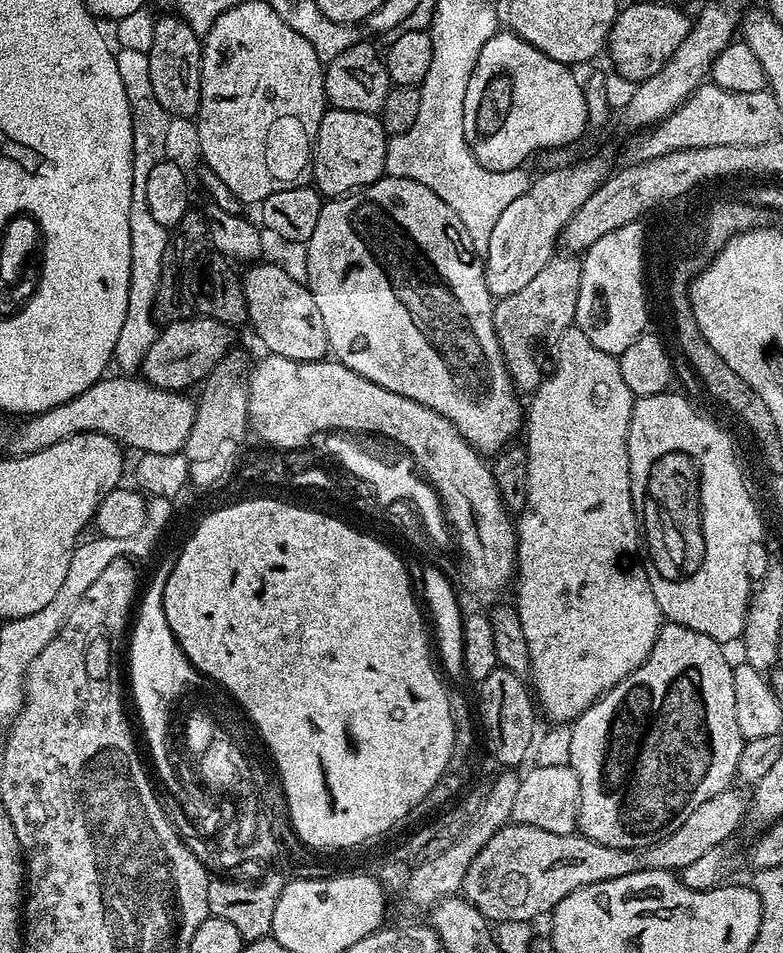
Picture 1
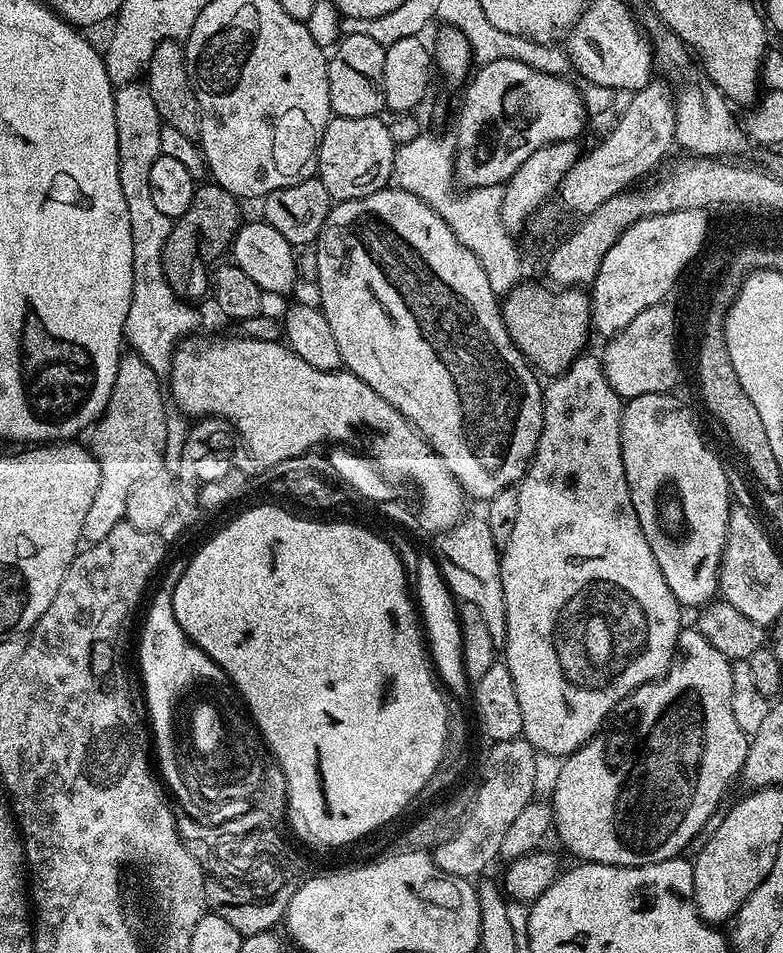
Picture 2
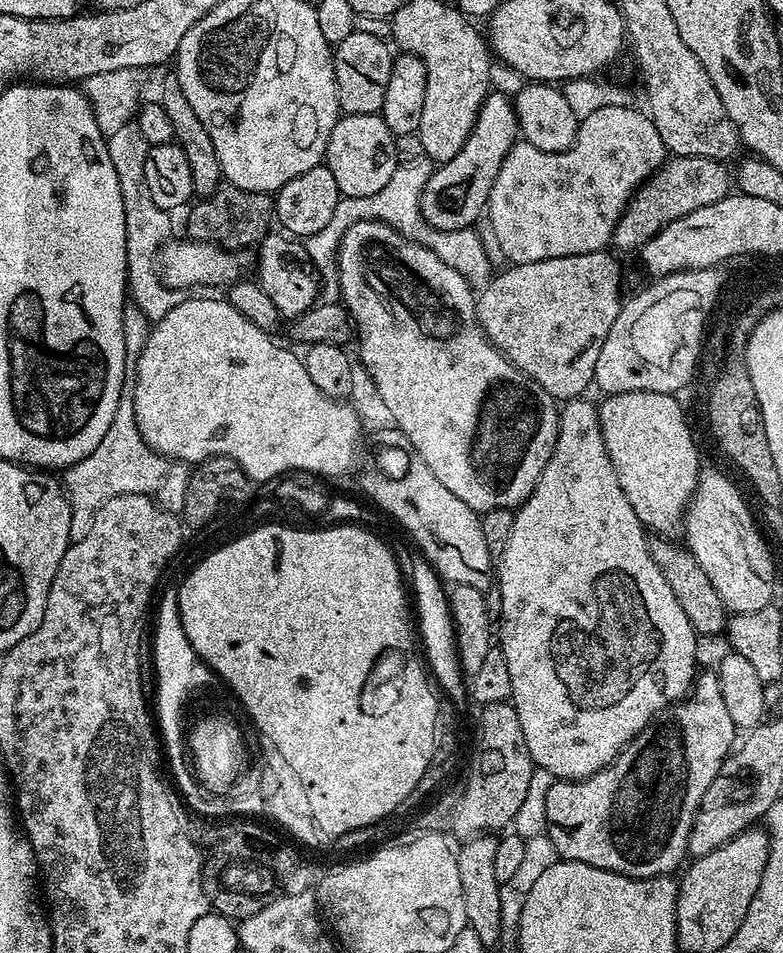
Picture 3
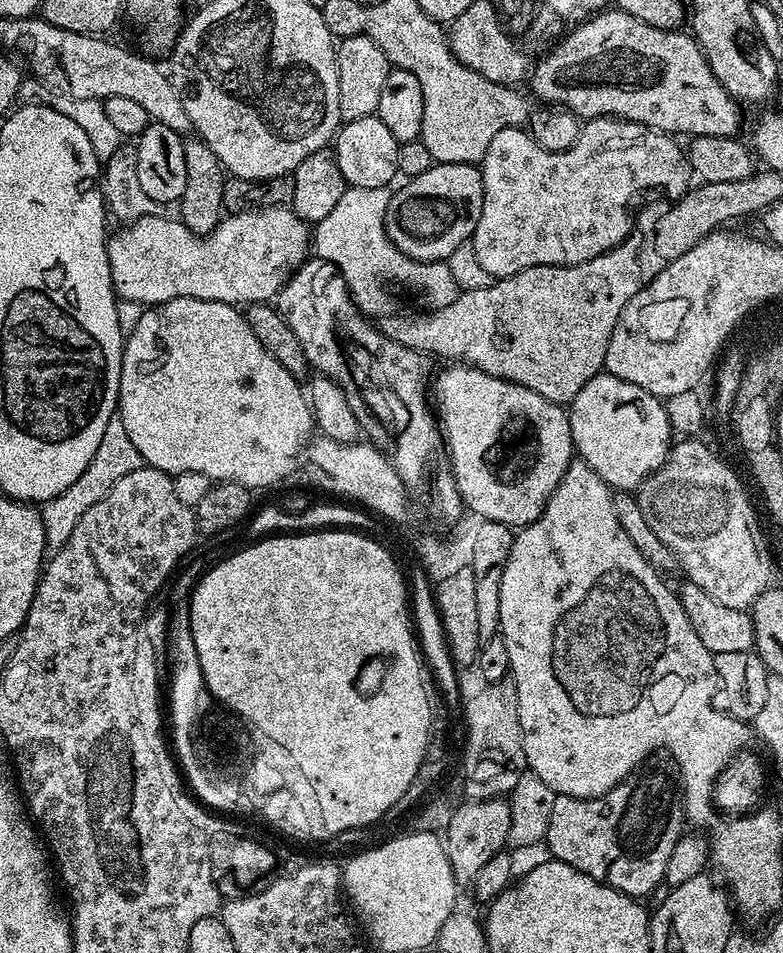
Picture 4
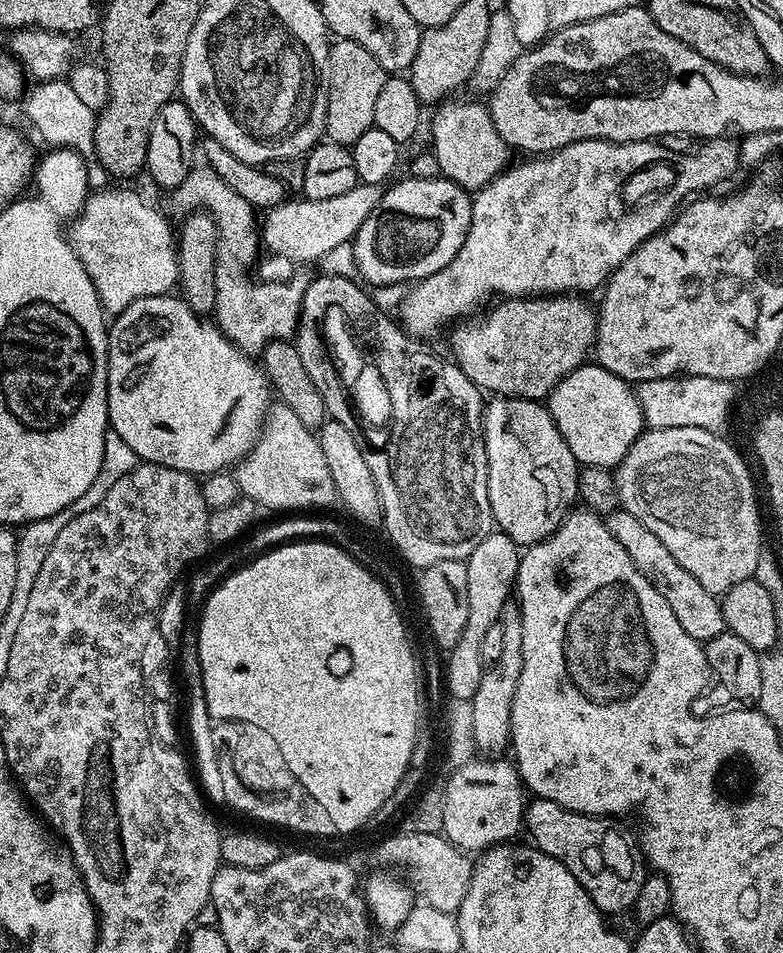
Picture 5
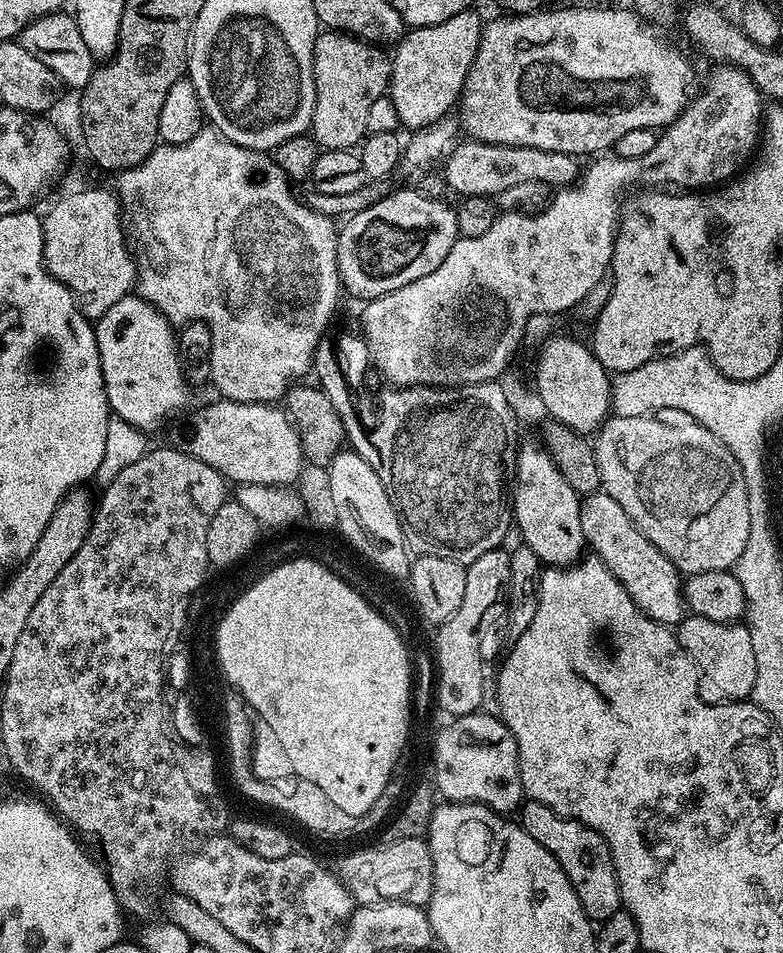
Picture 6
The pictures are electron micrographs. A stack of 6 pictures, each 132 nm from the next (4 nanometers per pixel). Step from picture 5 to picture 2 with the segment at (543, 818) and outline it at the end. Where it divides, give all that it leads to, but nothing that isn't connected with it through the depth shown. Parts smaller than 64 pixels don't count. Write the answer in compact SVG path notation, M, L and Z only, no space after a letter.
M685 627L676 640L676 653L672 655L672 665L668 667L668 671L656 680L638 686L626 698L622 698L622 702L612 711L610 717L613 728L605 727L588 739L578 751L566 757L561 766L557 785L552 788L550 807L553 812L555 835L560 835L561 842L577 856L575 858L577 861L609 864L619 868L637 868L654 862L666 862L677 859L683 853L680 851L703 830L704 823L715 814L728 783L743 773L748 753L749 737L745 736L742 730L738 730L738 722L734 722L734 710L730 710L732 666L733 661L720 654L695 627Z

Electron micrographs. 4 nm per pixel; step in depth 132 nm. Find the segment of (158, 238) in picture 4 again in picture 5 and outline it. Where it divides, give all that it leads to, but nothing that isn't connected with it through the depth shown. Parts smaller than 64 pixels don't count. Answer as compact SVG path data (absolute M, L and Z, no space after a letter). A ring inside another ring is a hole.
M357 183L337 197L316 200L292 198L269 209L265 213L265 220L263 217L260 230L262 246L267 254L266 258L259 259L256 266L259 279L285 282L297 273L298 264L318 260L342 244L347 245L382 196L379 185ZM109 187L107 190L96 190L89 195L84 201L84 205L76 213L71 221L70 227L70 243L74 254L78 258L78 262L82 262L82 266L86 266L86 274L90 274L90 282L94 282L94 290L100 299L100 305L105 310L105 313L115 314L126 310L126 306L130 306L130 302L138 302L138 298L146 298L147 296L163 296L171 293L177 287L180 278L180 267L176 261L176 246L177 241L174 239L174 228L168 225L168 220L155 208L152 204L147 204L142 197L136 192L131 192L128 188Z

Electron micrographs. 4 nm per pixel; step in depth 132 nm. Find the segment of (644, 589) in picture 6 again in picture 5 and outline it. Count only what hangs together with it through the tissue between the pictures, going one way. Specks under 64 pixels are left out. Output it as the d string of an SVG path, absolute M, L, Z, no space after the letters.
M617 510L606 516L606 523L610 534L618 538L622 550L630 554L636 569L656 587L658 594L662 594L666 602L670 602L670 610L674 610L678 622L682 622L682 630L686 630L690 638L707 642L718 638L718 634L726 630L720 600L712 593L702 590L698 578L694 578L694 574L690 574L687 570L682 570L682 566L678 566L678 562L674 559L674 554L670 554L670 550L666 550L662 542L658 542L657 536L650 534L650 530L646 530L646 526L642 526L642 522L634 518L634 514Z

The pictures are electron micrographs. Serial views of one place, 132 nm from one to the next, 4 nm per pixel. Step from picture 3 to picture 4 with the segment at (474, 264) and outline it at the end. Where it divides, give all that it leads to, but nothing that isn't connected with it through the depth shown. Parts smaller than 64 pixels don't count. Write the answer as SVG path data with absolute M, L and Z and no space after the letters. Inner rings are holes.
M345 187L334 210L330 210L330 214L326 214L326 218L314 226L315 255L340 271L353 302L369 318L379 317L389 311L388 304L384 301L384 280L388 284L409 284L414 291L420 292L429 309L450 306L458 294L458 287L456 288L455 274L447 268L449 265L444 262L406 259L388 241L384 215L391 197L392 192L388 188ZM400 263L404 263L404 268L400 268Z

